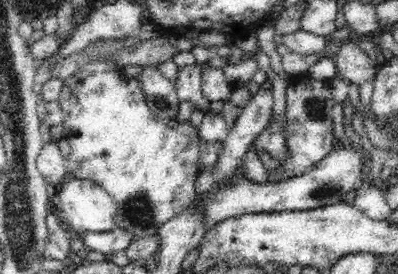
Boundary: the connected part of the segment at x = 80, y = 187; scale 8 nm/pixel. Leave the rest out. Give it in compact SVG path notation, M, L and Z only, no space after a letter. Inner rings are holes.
M68 177L59 185L56 197L53 199L61 213L61 217L73 229L91 233L107 232L115 227L116 208L113 197L103 189L102 185L89 179Z

